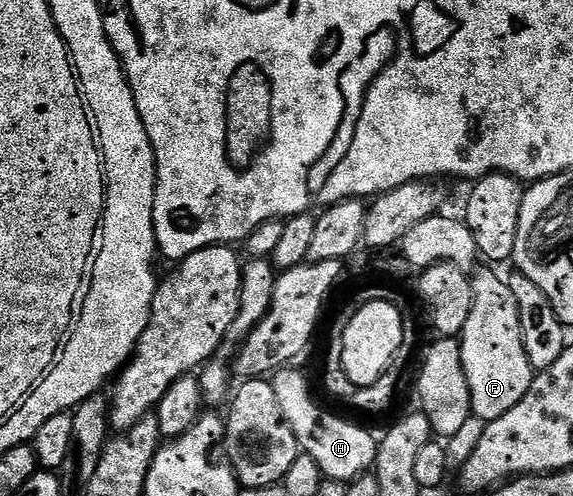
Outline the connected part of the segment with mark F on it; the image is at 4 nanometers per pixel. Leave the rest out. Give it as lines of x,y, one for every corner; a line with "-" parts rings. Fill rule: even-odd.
478,269
472,275
473,307
471,316
467,316
467,328
463,328
459,341
471,392
472,417
482,418
488,424
511,412
511,408
515,408
515,404
527,396
527,388
531,388
535,371
527,360
527,348
523,348
515,292
511,292
504,277
500,278
493,271
496,269
485,269
489,270

